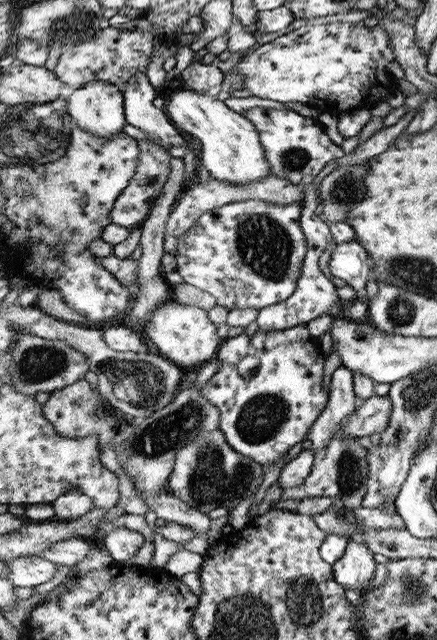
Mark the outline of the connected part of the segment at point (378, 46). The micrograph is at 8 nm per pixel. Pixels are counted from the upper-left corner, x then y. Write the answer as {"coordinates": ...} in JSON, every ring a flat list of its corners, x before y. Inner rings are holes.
{"coordinates":[[361,21,357,24,334,22,334,24,318,24,307,26,296,24,283,32,273,42,259,46,241,59,237,64,244,90,258,98,268,98,276,102,302,102,319,110,344,114,344,111,364,110,385,102,388,94,396,92,396,74,392,74,392,66,396,66,395,50,388,40,386,29,376,25,374,29,364,27]]}

